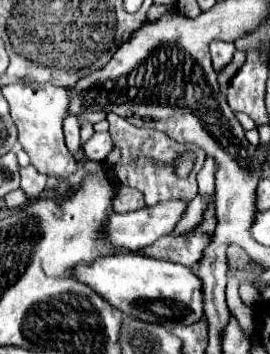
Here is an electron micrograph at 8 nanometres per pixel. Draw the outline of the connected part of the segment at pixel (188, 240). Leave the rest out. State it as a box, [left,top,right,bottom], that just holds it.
[141,204,217,268]

